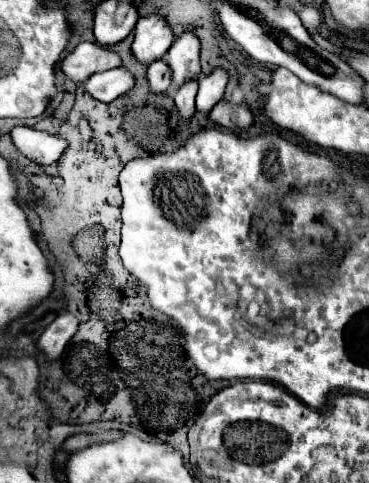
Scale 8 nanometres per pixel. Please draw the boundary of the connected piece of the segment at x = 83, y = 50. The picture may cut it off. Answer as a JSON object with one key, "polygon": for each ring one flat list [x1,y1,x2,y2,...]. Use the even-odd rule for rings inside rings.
{"polygon":[[97,42,79,44,61,62,63,72,75,82,83,82,91,74,105,72,105,70,119,68,119,66,121,66,121,56,117,52,113,52,109,46,101,46]]}

